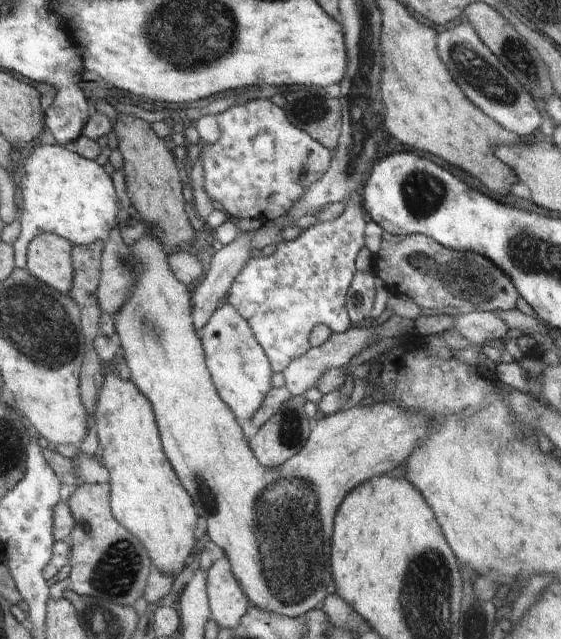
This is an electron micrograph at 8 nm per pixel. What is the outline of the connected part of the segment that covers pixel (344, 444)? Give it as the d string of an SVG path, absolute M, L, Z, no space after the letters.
M148 231L131 247L133 247L135 257L141 263L141 273L137 275L137 281L135 281L131 293L129 293L129 299L123 303L123 307L117 311L115 316L116 332L119 335L118 343L123 347L125 363L131 370L131 381L138 386L138 389L142 391L143 395L149 399L153 406L155 421L160 429L166 456L174 467L175 473L178 474L179 481L182 482L182 485L186 487L187 493L193 498L198 514L207 521L206 533L209 535L210 540L215 545L219 545L226 553L226 558L233 566L235 577L238 578L239 585L242 585L243 591L247 594L247 599L249 599L251 606L263 609L263 611L268 611L269 613L275 613L275 615L289 616L290 618L305 615L305 613L314 609L323 610L323 599L325 599L327 587L332 581L331 565L329 565L329 559L331 559L331 529L333 529L333 517L337 513L339 503L343 501L343 497L350 495L350 491L365 483L365 481L369 481L371 477L389 473L395 467L405 463L407 457L410 457L411 453L415 452L415 447L419 445L419 441L425 441L427 435L435 429L437 419L435 417L427 417L427 413L423 413L423 411L405 411L399 405L385 403L385 401L375 401L375 403L370 405L357 404L344 411L339 410L333 414L319 415L311 426L310 439L306 441L305 449L295 453L295 456L291 457L290 460L285 461L278 467L267 468L259 465L258 458L255 457L254 451L242 433L238 419L234 416L231 409L227 407L226 402L219 397L219 393L217 393L217 389L215 389L215 385L211 381L210 370L205 369L203 347L201 347L199 337L195 335L194 317L191 317L189 291L187 291L185 283L179 281L179 277L175 277L175 273L171 271L171 265L169 265L169 257L171 257L171 253L175 252L172 251L171 247L165 247L157 239L157 233L151 231Z

